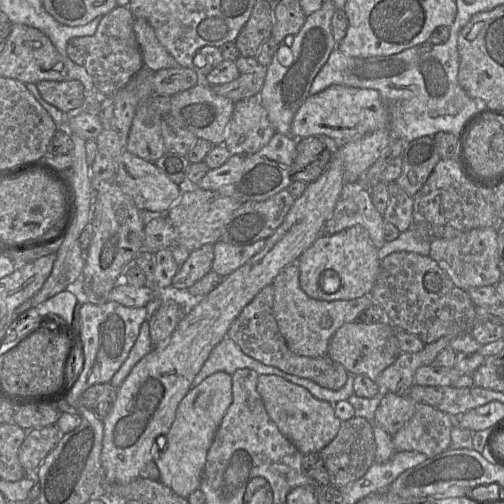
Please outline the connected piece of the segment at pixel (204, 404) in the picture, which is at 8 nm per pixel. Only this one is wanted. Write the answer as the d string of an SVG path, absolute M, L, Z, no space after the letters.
M215 372L192 387L179 403L174 422L165 435L156 438L152 459L160 472L160 481L179 496L187 497L199 489L208 450L221 421L232 403L232 376Z

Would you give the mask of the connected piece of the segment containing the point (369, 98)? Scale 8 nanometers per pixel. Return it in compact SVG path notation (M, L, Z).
M332 85L306 99L293 118L291 133L296 139L327 135L341 144L387 127L389 111L378 91Z

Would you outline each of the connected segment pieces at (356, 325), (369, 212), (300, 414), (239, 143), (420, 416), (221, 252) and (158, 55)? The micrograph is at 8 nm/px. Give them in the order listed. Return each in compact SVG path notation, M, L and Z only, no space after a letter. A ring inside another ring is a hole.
M386 320L373 324L355 321L342 325L330 339L327 351L327 355L343 365L348 373L364 374L373 381L401 354L397 329Z
M359 187L351 191L346 191L338 200L333 214L324 225L323 233L336 234L353 226L361 226L368 231L373 245L379 250L386 242L383 234L384 222L383 214L379 213L372 203L370 189Z
M259 375L257 392L266 412L280 432L302 453L320 452L337 435L342 421L336 416L334 405L315 398L307 389L277 375Z
M258 96L235 104L224 145L231 155L252 154L269 143L276 133Z
M417 403L413 417L392 436L396 452L417 451L428 458L446 451L455 419L425 403Z
M260 239L252 244L239 246L222 240L217 241L213 245L212 270L223 278L228 276L257 254L265 243L265 239Z
M135 18L133 29L140 47L144 67L153 72L179 66L156 37L152 26L143 18Z

